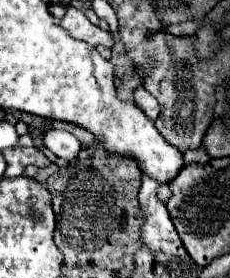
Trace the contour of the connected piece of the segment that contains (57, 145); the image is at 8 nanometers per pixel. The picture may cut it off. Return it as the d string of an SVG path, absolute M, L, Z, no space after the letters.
M51 129L45 133L43 141L45 141L47 149L51 149L57 157L63 157L67 161L73 161L81 151L81 143L69 131Z

